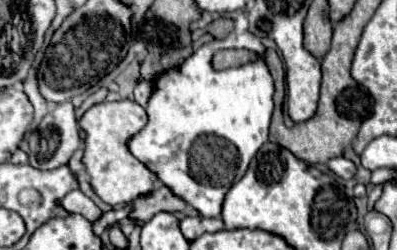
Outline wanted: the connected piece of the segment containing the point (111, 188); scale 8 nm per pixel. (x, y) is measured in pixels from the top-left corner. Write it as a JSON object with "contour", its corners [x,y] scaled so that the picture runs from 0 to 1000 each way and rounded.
{"contour":[[[300,400],[244,416],[209,456],[199,496],[219,528],[219,560],[209,576],[209,648],[229,704],[229,744],[259,808],[280,824],[330,816],[350,784],[370,784],[385,768],[395,704],[360,648],[350,648],[320,592],[320,560],[370,496],[370,448],[345,408]]]}

